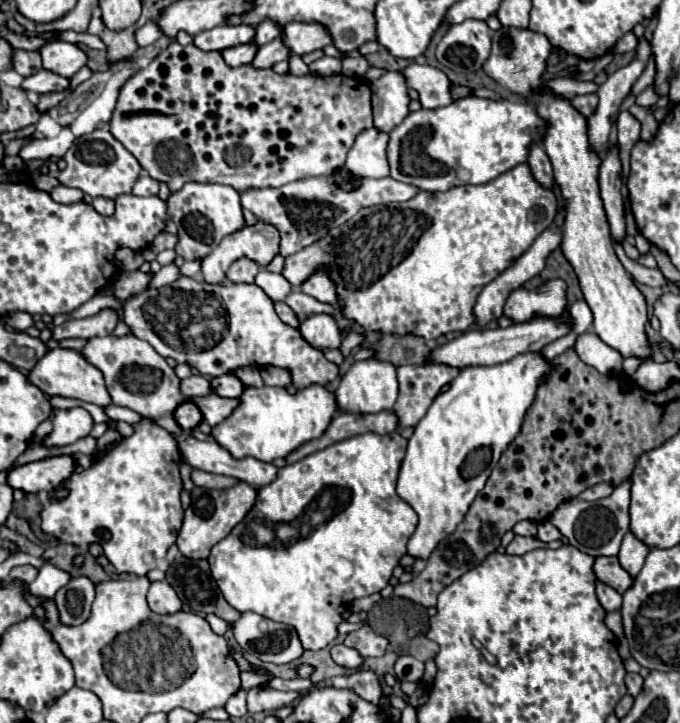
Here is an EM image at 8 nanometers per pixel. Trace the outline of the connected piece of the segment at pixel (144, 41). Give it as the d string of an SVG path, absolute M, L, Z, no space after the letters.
M147 22L145 26L141 26L137 32L135 32L135 40L139 46L149 46L153 44L157 38L161 38L163 32L159 30L159 24L157 22Z

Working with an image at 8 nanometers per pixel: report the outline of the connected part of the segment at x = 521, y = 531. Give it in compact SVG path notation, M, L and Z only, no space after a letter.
M523 520L523 522L519 522L513 528L513 532L519 534L519 536L535 536L537 534L537 524L535 522L529 522L529 520Z

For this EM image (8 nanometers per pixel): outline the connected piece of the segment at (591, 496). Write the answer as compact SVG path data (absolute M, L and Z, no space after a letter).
M595 484L595 486L587 488L587 490L583 490L583 494L579 494L579 498L593 502L593 500L601 500L601 498L609 496L611 492L613 492L611 484Z

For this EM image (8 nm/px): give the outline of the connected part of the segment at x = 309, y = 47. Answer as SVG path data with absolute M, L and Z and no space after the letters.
M289 22L283 28L283 40L291 48L291 54L309 54L313 50L333 44L333 38L325 26L319 22Z

